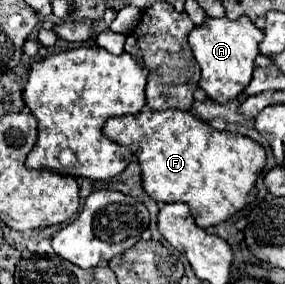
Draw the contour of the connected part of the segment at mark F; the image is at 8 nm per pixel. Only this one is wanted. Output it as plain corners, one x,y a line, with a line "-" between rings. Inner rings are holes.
142,108
140,114
110,118
104,124
102,132
112,142
130,148
132,154
138,158
142,186
152,200
188,204
194,222
206,230
228,220
230,216
234,216
238,210
242,210
244,206
248,206
254,200
258,174
266,166
266,154
258,142
254,142
252,138
242,136
238,132
228,132
228,130
220,132
220,130
212,128
208,122
196,118
192,112
182,112
182,110
152,112
148,108

